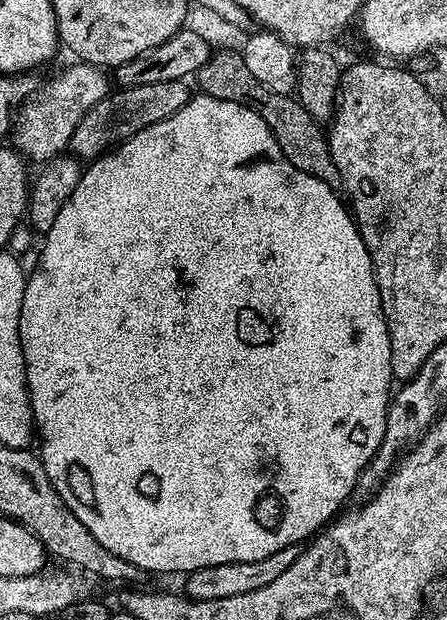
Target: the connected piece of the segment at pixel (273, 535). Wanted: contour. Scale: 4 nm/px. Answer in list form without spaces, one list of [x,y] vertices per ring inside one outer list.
[[[195,94],[184,105],[184,109],[176,109],[172,117],[164,117],[164,121],[156,121],[156,125],[148,125],[148,129],[140,129],[128,141],[124,141],[113,151],[106,152],[93,160],[83,170],[80,181],[68,197],[64,209],[56,217],[52,229],[44,232],[46,244],[42,247],[42,256],[38,259],[38,268],[29,272],[24,289],[24,301],[20,309],[20,345],[26,366],[26,388],[30,391],[30,408],[34,414],[34,425],[37,438],[42,438],[40,458],[56,493],[64,497],[64,505],[80,517],[84,529],[104,545],[104,549],[112,549],[116,557],[124,557],[124,561],[132,561],[143,573],[150,571],[182,571],[189,573],[196,569],[204,569],[208,565],[228,565],[228,561],[261,561],[264,557],[272,557],[272,553],[280,553],[285,547],[298,547],[319,534],[343,510],[342,502],[349,495],[355,494],[358,478],[365,467],[370,466],[374,454],[380,449],[384,429],[386,428],[386,411],[392,398],[392,357],[390,356],[390,338],[388,325],[384,317],[384,309],[380,301],[380,289],[376,285],[374,266],[370,260],[368,249],[364,245],[358,225],[353,214],[348,210],[343,196],[335,188],[329,187],[314,175],[300,173],[284,153],[280,153],[280,145],[276,145],[276,137],[272,129],[244,103],[236,101],[220,101],[211,95]]]

